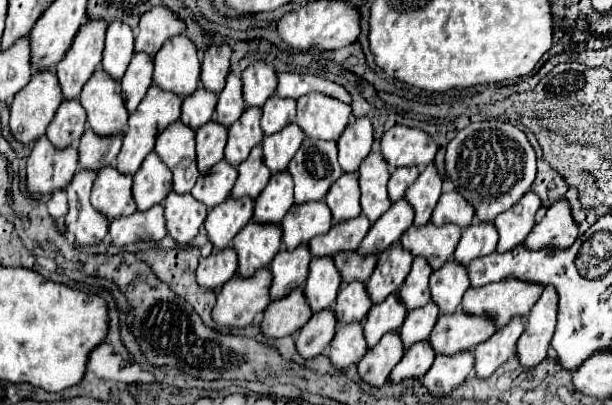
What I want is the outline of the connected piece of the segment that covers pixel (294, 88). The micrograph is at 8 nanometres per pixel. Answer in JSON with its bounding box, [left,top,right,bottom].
[276,73,350,103]

